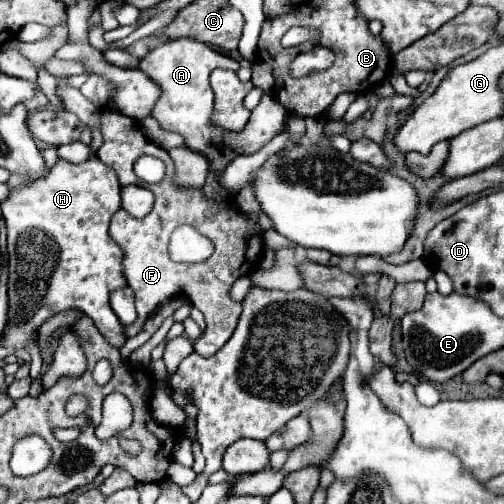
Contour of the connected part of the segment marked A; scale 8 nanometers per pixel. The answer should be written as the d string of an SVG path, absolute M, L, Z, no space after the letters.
M190 38L168 40L166 44L150 50L140 60L138 68L144 70L162 88L162 96L152 110L152 116L158 120L158 124L164 130L182 134L186 138L186 148L200 152L210 160L210 174L208 174L208 180L204 184L204 194L212 200L222 202L222 204L228 202L230 194L218 184L218 176L236 156L254 154L268 140L272 140L276 134L280 134L284 120L286 120L286 108L282 108L278 98L271 92L266 92L260 100L260 104L252 110L252 116L246 124L246 130L224 132L224 130L216 128L210 120L210 114L214 108L214 98L212 98L212 90L210 90L210 82L208 82L210 72L214 68L226 68L226 70L238 72L240 64L234 58L220 54L218 50L214 50L206 44L200 44L196 40L190 40Z

